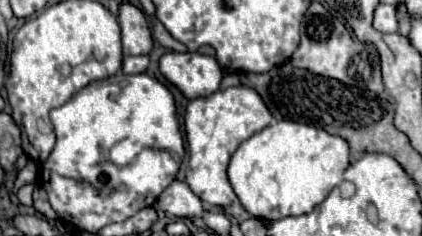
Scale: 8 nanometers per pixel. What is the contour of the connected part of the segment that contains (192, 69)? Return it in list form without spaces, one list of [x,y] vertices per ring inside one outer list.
[[[165,53],[159,61],[159,71],[187,99],[207,97],[207,93],[215,93],[223,77],[215,57],[199,53]]]

